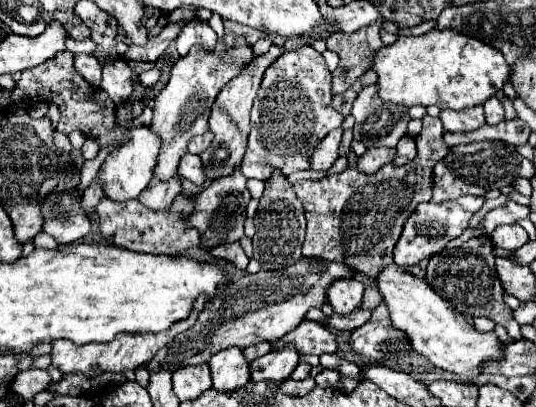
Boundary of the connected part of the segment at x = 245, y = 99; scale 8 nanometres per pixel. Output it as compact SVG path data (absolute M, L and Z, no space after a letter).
M289 40L285 44L285 48L275 48L271 46L271 50L259 58L255 58L237 78L233 78L217 96L217 100L213 102L211 108L211 116L209 116L209 130L215 134L211 146L201 154L201 162L203 162L203 170L205 170L205 180L215 180L215 178L223 178L225 174L231 174L231 170L235 170L245 154L247 148L247 136L249 136L249 112L253 106L253 98L257 96L263 72L267 70L269 64L273 64L283 52L287 50L295 50L297 46L303 46L307 42L303 40Z

